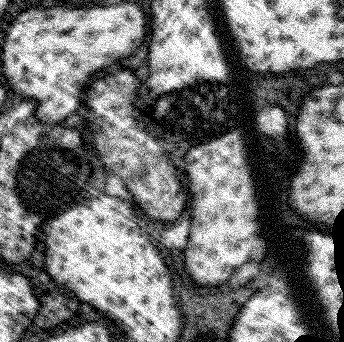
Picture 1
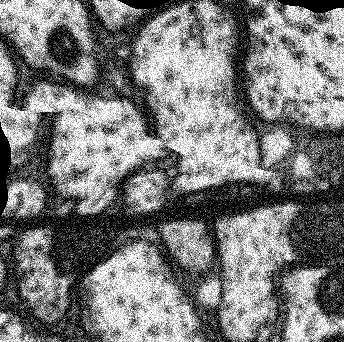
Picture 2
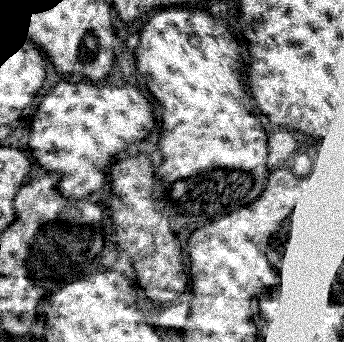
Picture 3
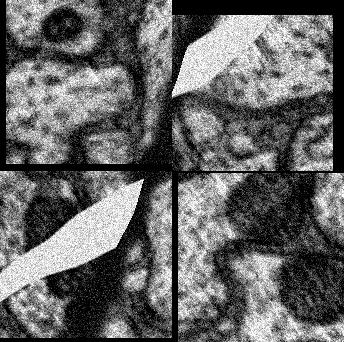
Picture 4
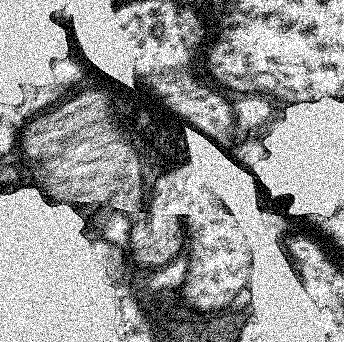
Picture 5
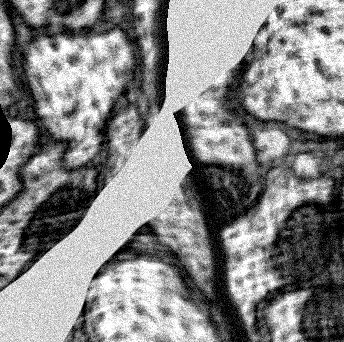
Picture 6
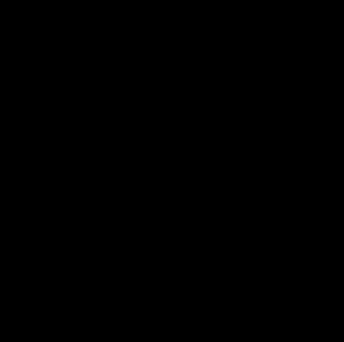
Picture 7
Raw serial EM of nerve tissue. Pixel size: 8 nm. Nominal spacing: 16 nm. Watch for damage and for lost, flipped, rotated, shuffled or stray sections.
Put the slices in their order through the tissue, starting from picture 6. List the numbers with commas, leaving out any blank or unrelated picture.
6, 4, 2, 3, 1, 5

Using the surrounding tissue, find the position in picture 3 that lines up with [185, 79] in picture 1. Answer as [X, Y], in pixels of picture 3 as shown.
[202, 164]

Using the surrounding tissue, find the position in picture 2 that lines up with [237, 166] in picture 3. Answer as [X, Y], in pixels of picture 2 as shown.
[249, 180]

